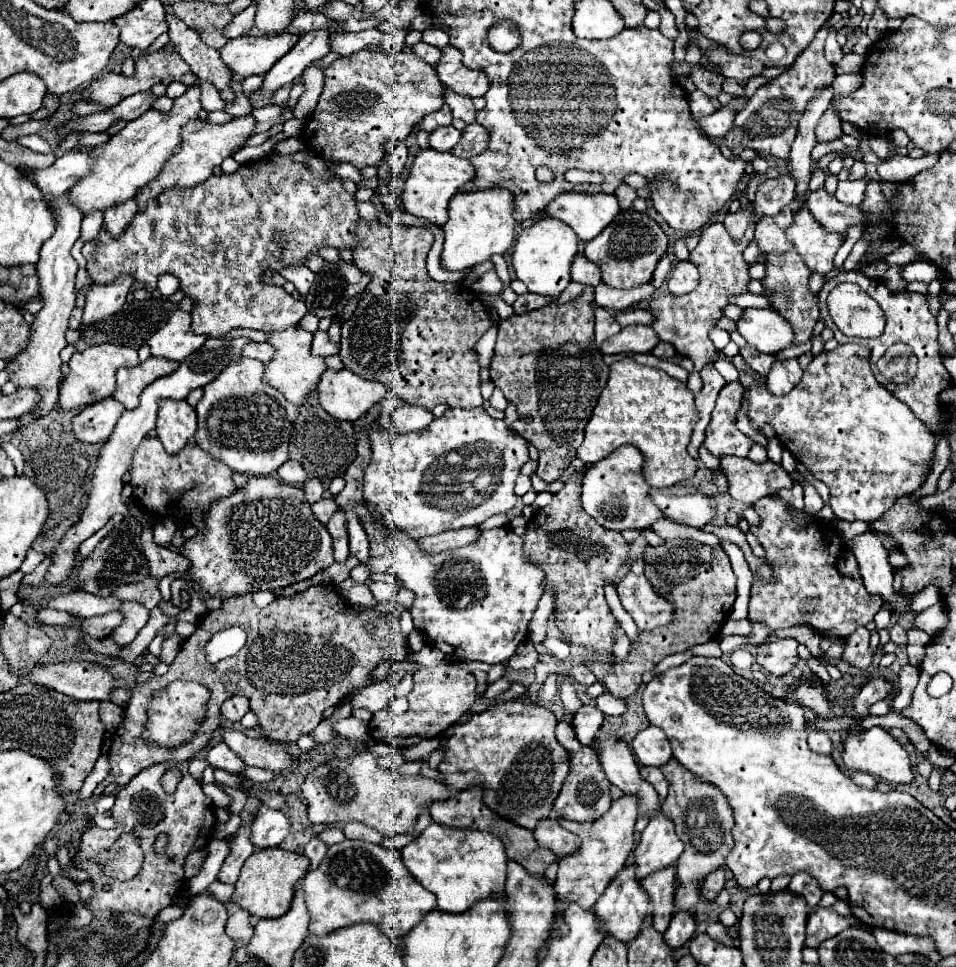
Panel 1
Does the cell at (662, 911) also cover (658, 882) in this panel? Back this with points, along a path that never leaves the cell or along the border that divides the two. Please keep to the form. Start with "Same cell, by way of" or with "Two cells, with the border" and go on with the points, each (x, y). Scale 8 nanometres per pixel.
Same cell, by way of (667, 890)

